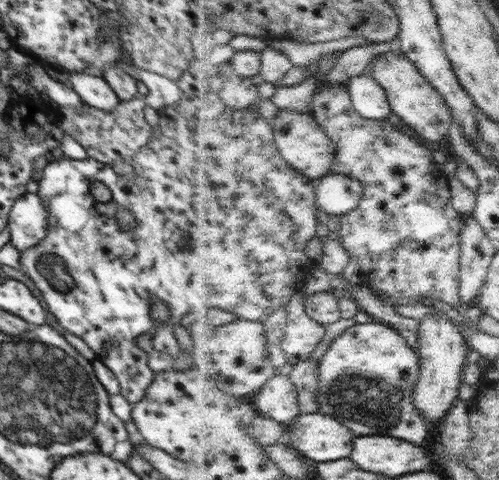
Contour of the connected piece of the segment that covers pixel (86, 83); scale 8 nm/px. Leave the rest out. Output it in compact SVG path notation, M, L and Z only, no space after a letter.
M69 72L69 81L84 104L111 112L120 103L119 97L103 76L84 72Z

